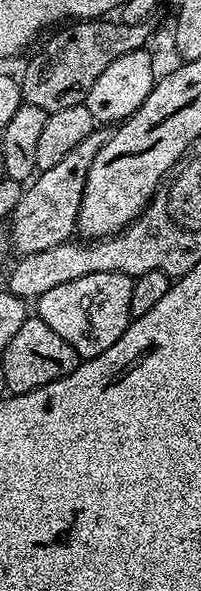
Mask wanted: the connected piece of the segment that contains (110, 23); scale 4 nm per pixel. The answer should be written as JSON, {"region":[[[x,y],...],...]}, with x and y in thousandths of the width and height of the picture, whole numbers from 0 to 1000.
{"region":[[[498,30],[368,36],[289,49],[149,102],[104,127],[119,171],[199,181],[239,193],[418,174],[522,113],[597,95],[706,86],[731,78],[726,73],[781,47],[776,37],[756,30],[632,41],[562,30]]]}

